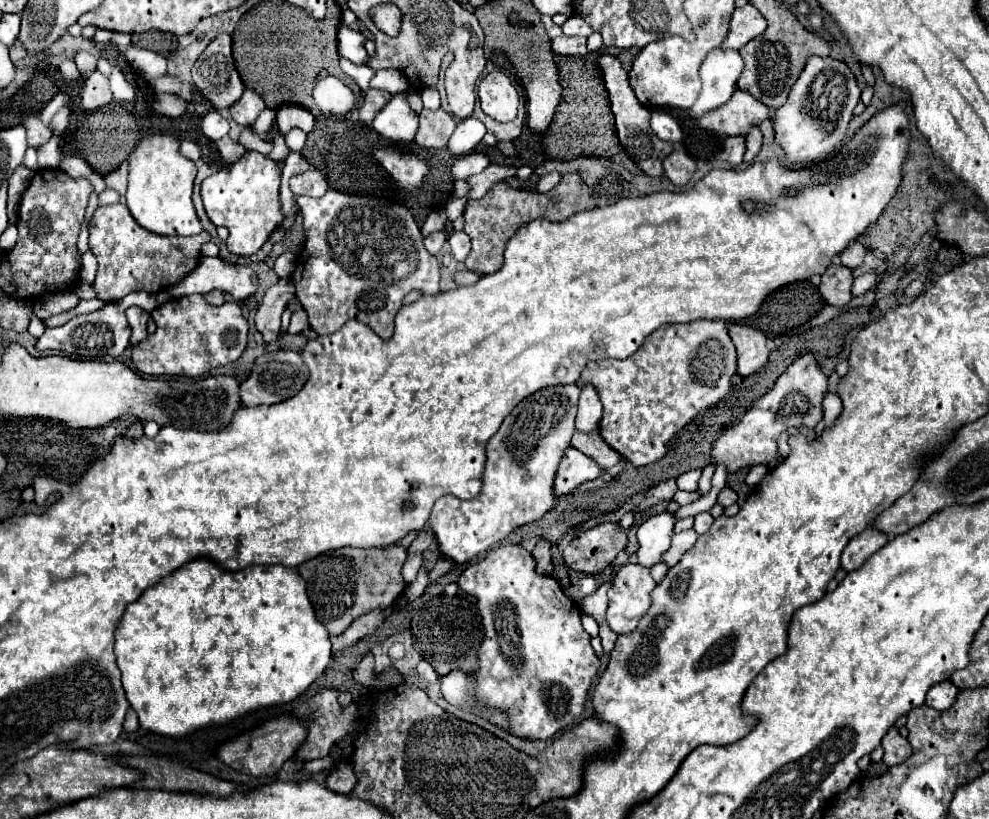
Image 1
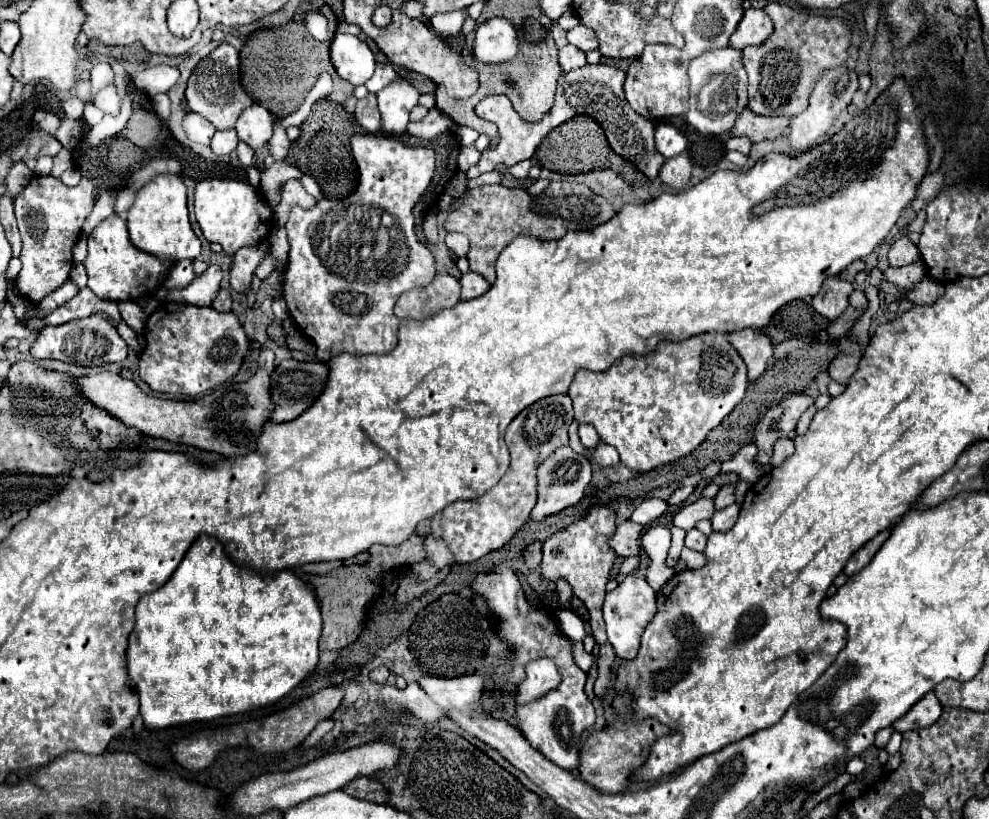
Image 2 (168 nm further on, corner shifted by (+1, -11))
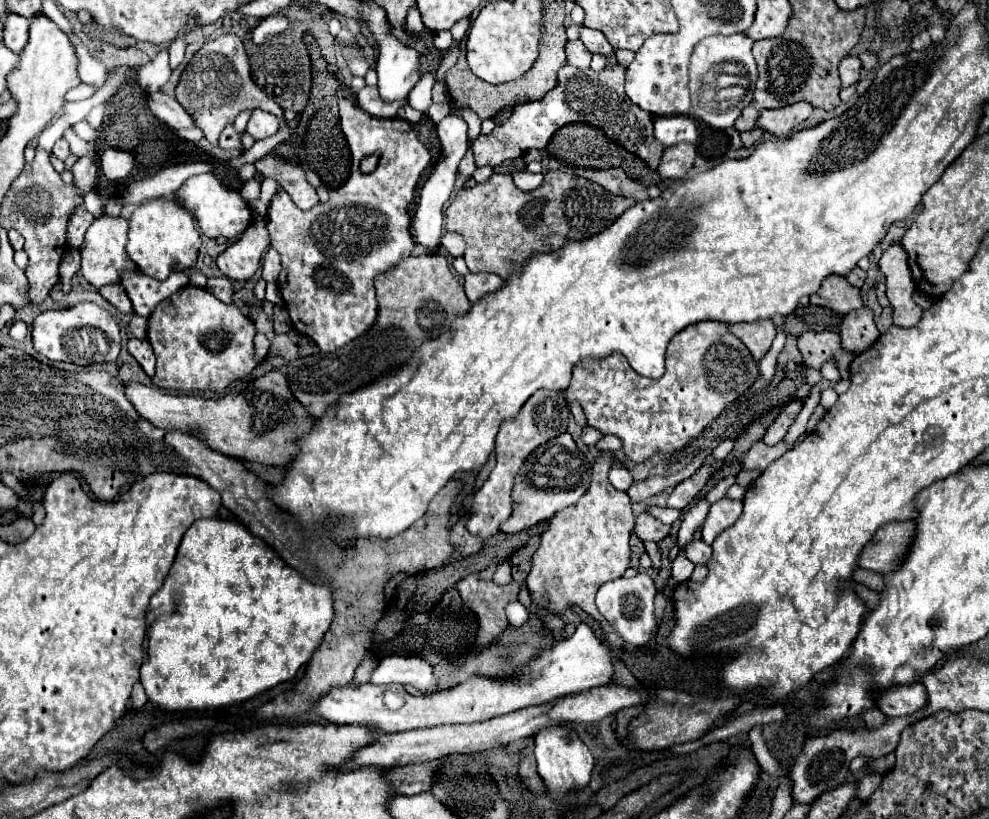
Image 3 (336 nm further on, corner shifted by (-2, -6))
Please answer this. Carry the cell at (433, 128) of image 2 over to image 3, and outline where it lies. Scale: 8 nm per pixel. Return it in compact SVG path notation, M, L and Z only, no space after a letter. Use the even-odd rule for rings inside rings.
M403 105L403 107L399 109L399 113L397 113L397 117L401 117L401 119L405 119L405 121L409 121L409 123L419 123L419 121L421 121L421 117L423 117L423 113L419 113L419 111L415 111L415 109L411 109L409 105Z

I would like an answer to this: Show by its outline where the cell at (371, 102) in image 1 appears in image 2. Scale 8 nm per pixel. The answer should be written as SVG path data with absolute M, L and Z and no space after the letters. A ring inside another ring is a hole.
M368 94L366 98L358 100L356 110L354 110L354 118L358 120L358 124L366 130L366 132L378 132L382 122L380 122L380 112L376 108L376 96Z

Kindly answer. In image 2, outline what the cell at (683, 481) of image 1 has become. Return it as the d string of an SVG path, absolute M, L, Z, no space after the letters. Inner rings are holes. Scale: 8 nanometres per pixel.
M682 486L682 488L678 488L676 492L672 492L672 496L666 500L670 506L678 506L678 504L682 504L682 502L686 502L686 498L690 496L694 492L694 486Z

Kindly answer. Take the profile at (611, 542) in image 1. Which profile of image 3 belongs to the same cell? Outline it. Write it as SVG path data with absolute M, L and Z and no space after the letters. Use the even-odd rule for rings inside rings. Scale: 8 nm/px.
M641 513L635 523L635 535L641 541L655 541L657 543L669 535L669 529L671 529L669 525L663 525L655 517L651 517L649 513Z

